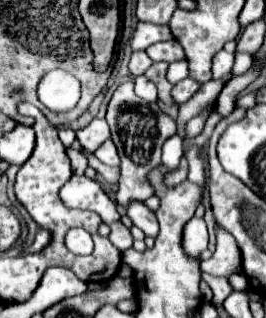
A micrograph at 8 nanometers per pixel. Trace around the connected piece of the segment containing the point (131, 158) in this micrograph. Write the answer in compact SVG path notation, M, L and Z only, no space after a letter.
M132 79L120 83L118 89L114 91L114 95L108 103L106 121L108 121L110 131L112 131L110 139L114 141L118 155L122 159L120 185L116 191L116 201L126 207L134 199L140 199L140 201L148 199L150 195L154 195L154 187L148 181L148 173L150 173L150 169L156 169L158 165L162 165L160 149L162 149L164 141L176 133L176 121L168 113L164 113L158 107L158 103L150 105L148 101L142 101L134 93L134 81Z

